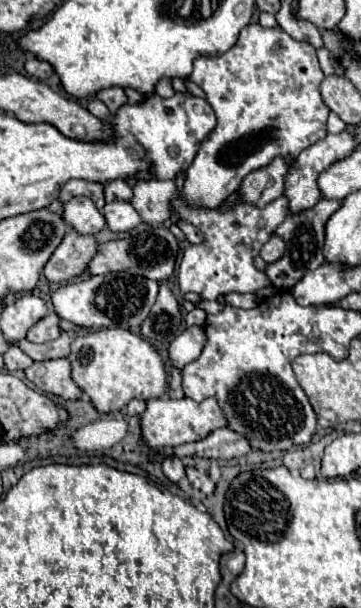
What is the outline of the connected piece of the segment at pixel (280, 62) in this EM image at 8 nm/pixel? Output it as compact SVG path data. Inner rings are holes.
M250 24L240 32L238 42L222 56L198 58L190 80L206 92L206 100L216 114L216 128L202 142L192 166L186 170L182 194L186 202L194 206L220 206L226 196L236 192L240 182L254 170L270 164L276 156L298 156L300 150L320 142L326 132L326 118L330 114L328 106L320 98L320 82L324 74L320 70L316 48L308 42L294 40L280 26L264 28L260 24Z

